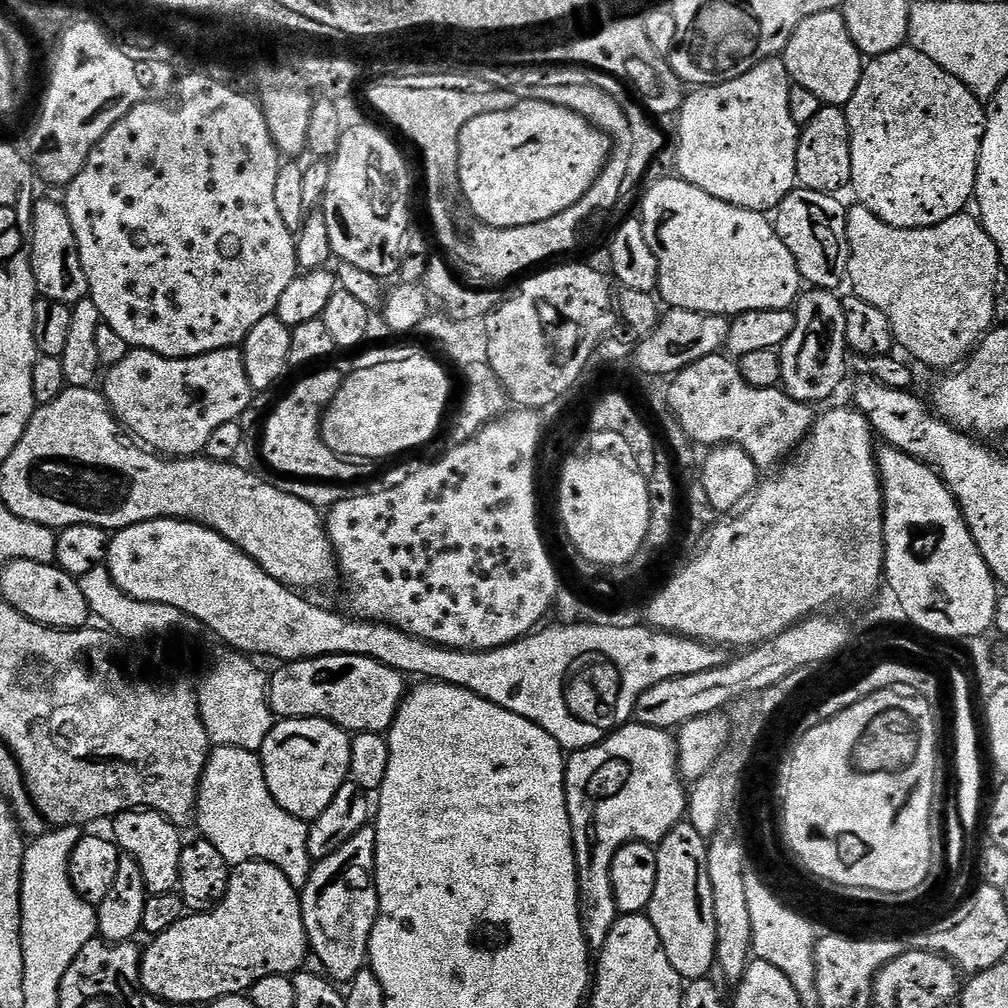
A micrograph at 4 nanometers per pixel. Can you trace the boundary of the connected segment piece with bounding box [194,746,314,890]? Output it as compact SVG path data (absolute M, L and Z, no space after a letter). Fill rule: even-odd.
M234 746L213 747L208 754L208 765L200 779L200 792L196 795L195 827L200 827L199 835L208 840L226 858L230 866L245 864L251 860L270 862L290 878L290 882L297 890L303 890L312 873L314 863L308 852L308 824L294 818L278 802L274 802L274 794L270 794L270 786L266 786L264 763L257 753L242 750Z

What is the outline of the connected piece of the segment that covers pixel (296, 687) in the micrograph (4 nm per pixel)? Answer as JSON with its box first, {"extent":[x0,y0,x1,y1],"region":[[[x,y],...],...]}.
{"extent":[268,656,406,734],"region":[[[319,656],[318,658],[310,658],[306,660],[290,660],[279,665],[280,668],[275,673],[271,673],[268,681],[268,705],[272,707],[273,717],[283,718],[285,720],[297,720],[298,718],[318,718],[319,720],[329,720],[332,724],[338,725],[339,728],[343,728],[345,732],[349,734],[355,734],[360,732],[377,732],[387,733],[388,729],[392,727],[396,712],[400,708],[400,704],[404,701],[406,695],[406,677],[403,672],[394,670],[390,666],[386,666],[382,662],[372,660],[369,656]]]}

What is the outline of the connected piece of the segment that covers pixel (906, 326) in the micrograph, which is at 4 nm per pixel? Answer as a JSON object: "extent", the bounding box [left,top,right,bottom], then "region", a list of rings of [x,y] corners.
{"extent":[846,202,1002,370],"region":[[[856,202],[853,205],[848,208],[848,221],[846,222],[846,234],[848,235],[848,275],[846,280],[849,285],[852,283],[851,291],[858,298],[870,302],[870,306],[878,306],[878,310],[882,310],[882,314],[886,314],[886,318],[890,318],[895,343],[899,347],[901,344],[914,359],[921,360],[926,367],[952,370],[963,364],[971,356],[973,348],[980,343],[982,337],[997,323],[996,283],[1000,280],[1002,269],[998,246],[994,246],[990,234],[985,230],[979,219],[975,215],[968,216],[967,211],[959,212],[956,216],[946,218],[946,222],[938,222],[929,228],[899,228],[882,222],[882,218],[878,218],[878,214],[866,210],[863,204]]]}

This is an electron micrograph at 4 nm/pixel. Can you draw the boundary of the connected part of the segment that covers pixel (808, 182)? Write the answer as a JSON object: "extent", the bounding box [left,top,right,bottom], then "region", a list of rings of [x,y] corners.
{"extent":[796,106,852,194],"region":[[[821,106],[814,122],[800,129],[798,154],[796,155],[796,182],[801,188],[818,190],[829,194],[839,193],[839,188],[847,189],[852,183],[852,139],[848,129],[848,113],[840,106]]]}

